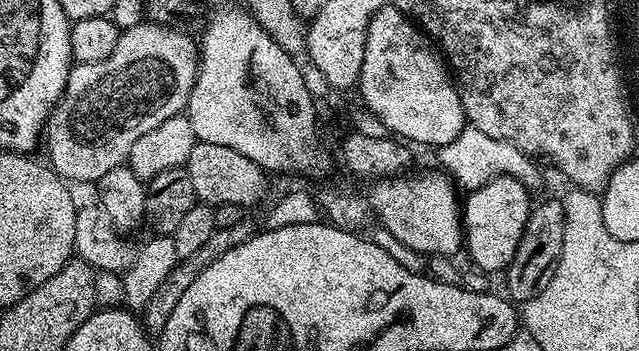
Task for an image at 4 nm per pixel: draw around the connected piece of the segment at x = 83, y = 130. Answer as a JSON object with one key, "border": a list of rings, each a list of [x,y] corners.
{"border":[[[143,21],[119,34],[112,57],[96,61],[96,65],[79,63],[71,66],[62,98],[50,110],[50,118],[44,128],[45,158],[63,180],[71,184],[97,184],[108,169],[116,169],[127,162],[134,141],[156,129],[161,122],[185,112],[186,102],[190,100],[194,82],[198,79],[200,47],[195,36],[193,39],[182,31],[185,30],[174,25]]]}

